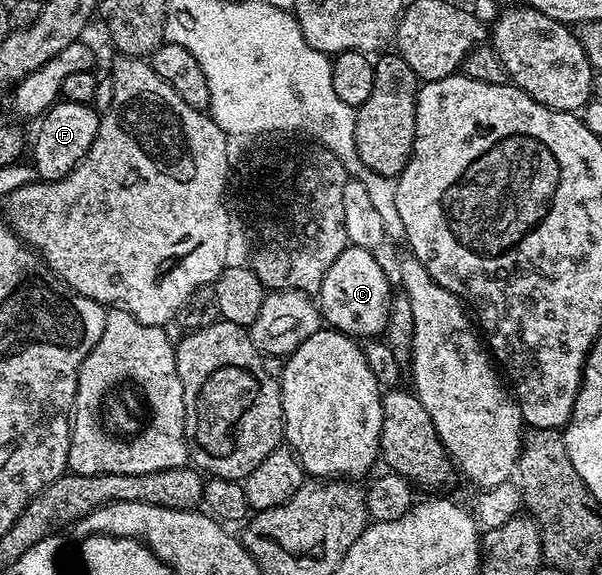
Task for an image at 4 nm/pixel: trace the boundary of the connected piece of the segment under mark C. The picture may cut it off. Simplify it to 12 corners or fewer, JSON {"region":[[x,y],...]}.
{"region":[[348,246],[316,294],[351,338],[385,333],[392,287],[371,249]]}

